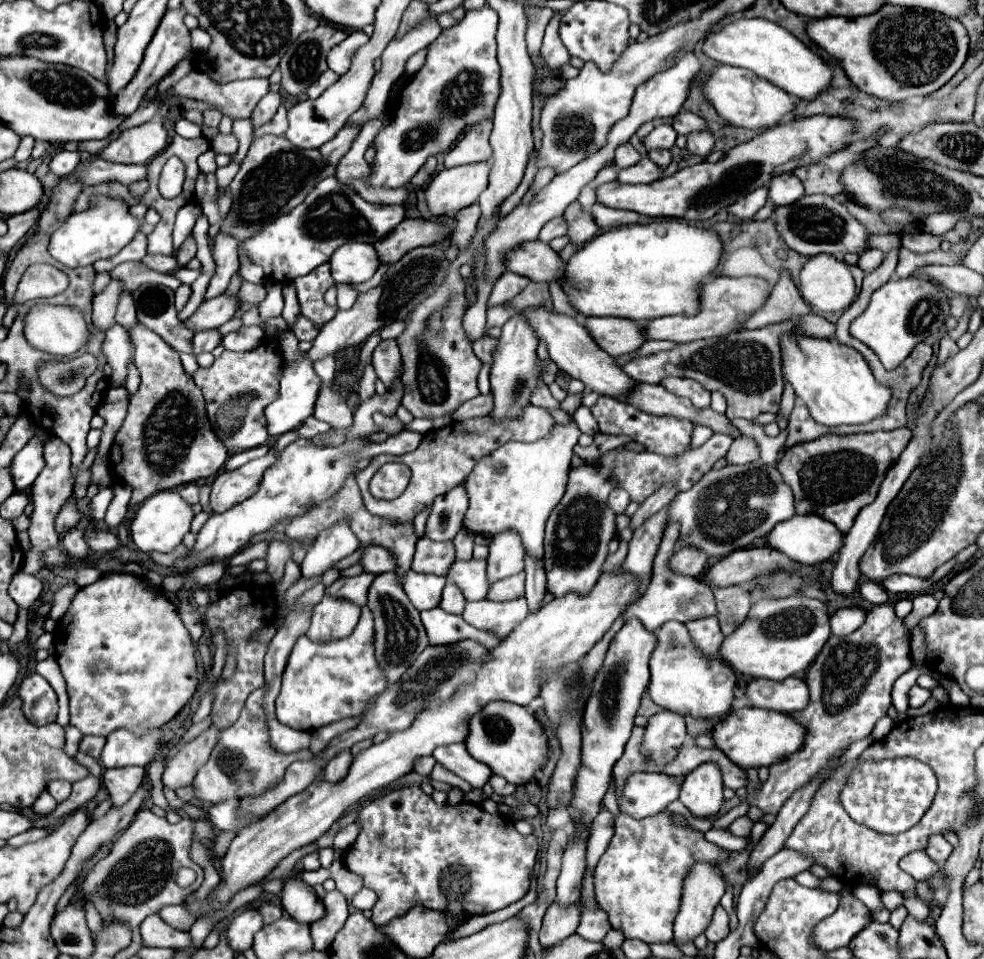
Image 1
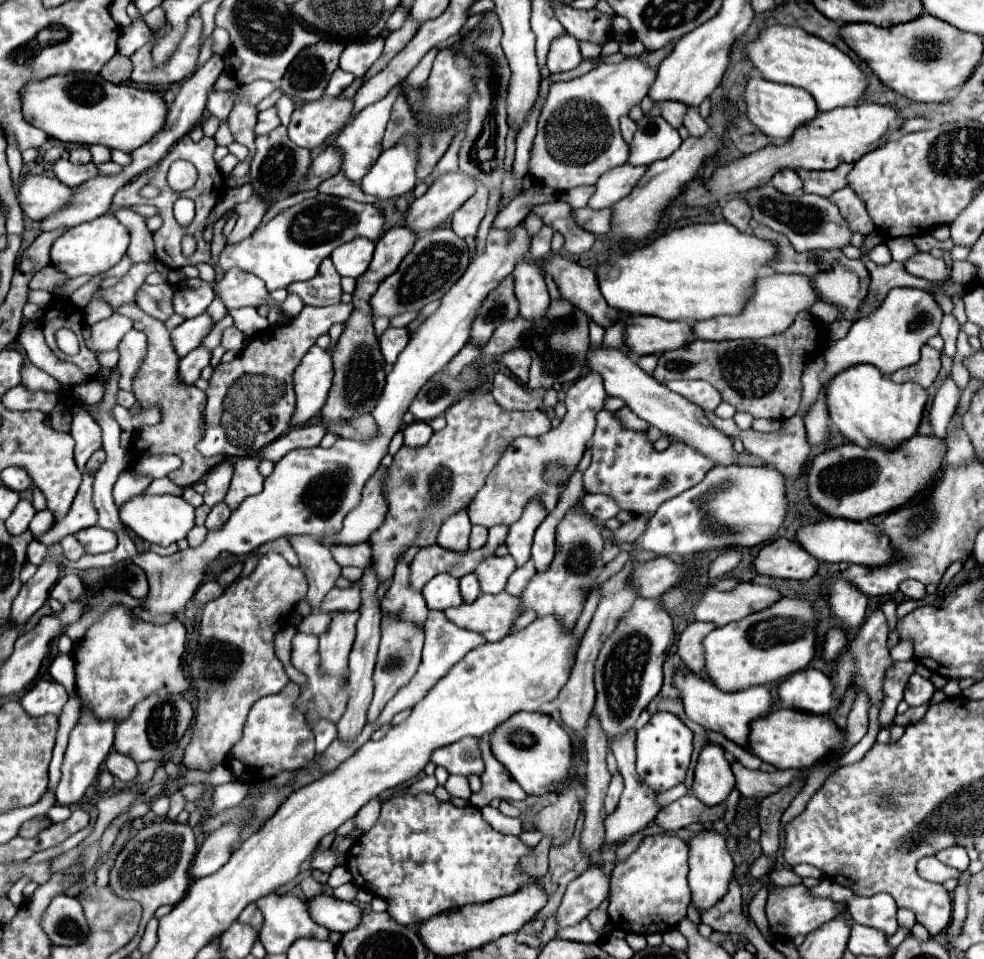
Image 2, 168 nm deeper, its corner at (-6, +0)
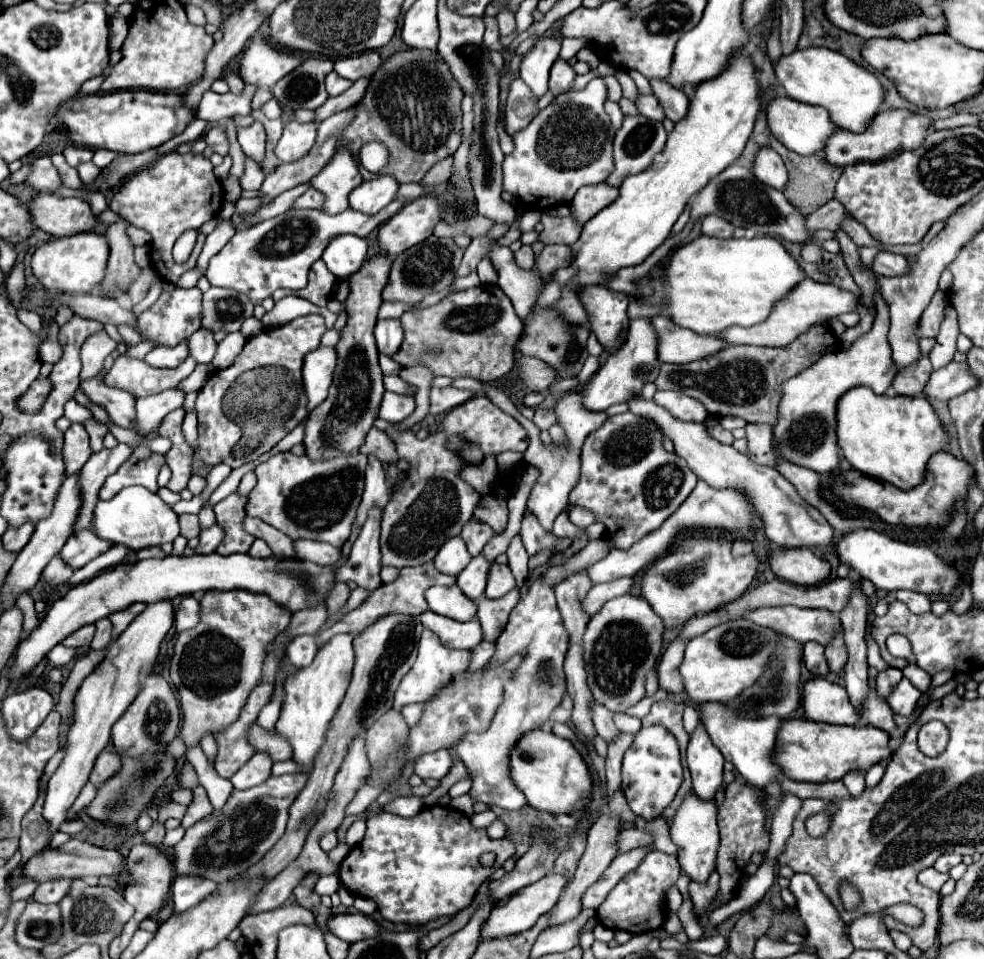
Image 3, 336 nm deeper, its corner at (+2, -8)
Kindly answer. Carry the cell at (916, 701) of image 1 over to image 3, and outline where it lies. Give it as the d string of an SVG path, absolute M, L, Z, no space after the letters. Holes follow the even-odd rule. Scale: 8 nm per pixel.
M901 679L891 693L887 695L887 705L897 713L897 715L911 715L917 701L921 699L921 693L911 685L909 679Z

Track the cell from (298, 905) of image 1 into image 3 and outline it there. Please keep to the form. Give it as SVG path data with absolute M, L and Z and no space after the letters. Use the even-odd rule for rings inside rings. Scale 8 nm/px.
M343 913L343 915L333 915L329 919L329 931L347 943L355 943L361 939L377 937L383 931L383 927L367 915Z

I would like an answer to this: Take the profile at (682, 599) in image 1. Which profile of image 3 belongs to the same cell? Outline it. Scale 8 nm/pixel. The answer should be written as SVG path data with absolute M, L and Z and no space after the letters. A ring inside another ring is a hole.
M765 607L747 613L745 619L785 633L799 643L817 641L829 645L837 633L841 633L841 621L837 613L825 609L801 609L801 607Z

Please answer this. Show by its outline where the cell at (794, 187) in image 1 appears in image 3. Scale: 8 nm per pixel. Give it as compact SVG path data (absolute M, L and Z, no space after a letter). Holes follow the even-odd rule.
M761 147L755 155L753 161L753 173L755 177L765 183L771 185L775 189L783 189L785 181L787 181L787 169L783 159L769 147Z

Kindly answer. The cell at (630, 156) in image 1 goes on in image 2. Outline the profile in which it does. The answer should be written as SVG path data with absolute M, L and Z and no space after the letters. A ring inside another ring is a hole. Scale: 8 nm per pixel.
M623 117L623 119L621 119L621 135L623 135L623 139L625 139L627 145L631 145L635 129L637 129L637 125L635 125L629 117Z

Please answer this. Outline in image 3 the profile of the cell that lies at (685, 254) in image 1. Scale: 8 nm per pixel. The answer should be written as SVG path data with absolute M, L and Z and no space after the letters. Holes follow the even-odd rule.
M701 235L699 239L691 241L689 245L679 247L665 263L663 271L655 267L643 283L653 285L653 297L641 297L647 303L667 303L667 315L685 329L693 329L699 335L719 335L725 329L739 325L739 327L753 327L763 323L773 305L785 299L801 281L805 279L805 271L801 265L785 251L779 239L773 237L755 237L755 239L727 239L717 241L715 237Z

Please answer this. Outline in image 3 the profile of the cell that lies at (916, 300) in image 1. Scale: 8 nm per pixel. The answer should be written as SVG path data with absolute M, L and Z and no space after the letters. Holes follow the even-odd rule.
M879 293L874 296L877 309L873 329L859 337L847 349L837 353L829 353L821 357L817 363L807 367L805 371L793 375L785 383L781 383L781 403L777 423L773 425L773 447L777 455L785 461L791 461L799 467L807 467L817 473L833 473L839 469L839 445L837 445L837 401L841 395L853 387L869 387L873 393L883 395L897 369L893 369L891 349L887 341L889 333L889 309L885 309L885 301Z

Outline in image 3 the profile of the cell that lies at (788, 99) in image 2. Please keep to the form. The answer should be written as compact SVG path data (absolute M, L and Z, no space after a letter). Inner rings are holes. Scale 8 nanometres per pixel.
M777 97L767 107L767 119L771 133L789 149L799 155L815 155L823 153L827 139L839 129L833 121L827 109L817 105L807 105L801 101L795 101L791 97Z

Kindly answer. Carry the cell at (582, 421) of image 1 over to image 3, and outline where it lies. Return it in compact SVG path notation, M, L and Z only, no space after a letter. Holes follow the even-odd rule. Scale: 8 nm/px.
M627 411L609 417L597 431L587 437L581 453L581 479L569 499L571 505L587 507L597 515L597 521L607 527L605 539L611 543L613 549L629 549L647 533L659 529L663 521L673 515L679 505L689 497L689 493L695 489L695 483L697 475L689 469L689 465L675 453L665 451L661 427L655 425L651 419Z

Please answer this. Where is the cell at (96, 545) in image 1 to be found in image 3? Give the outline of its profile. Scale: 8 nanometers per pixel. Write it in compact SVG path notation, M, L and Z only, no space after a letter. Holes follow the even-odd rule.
M79 529L75 531L63 549L59 551L59 557L71 567L71 569L81 569L101 553L105 553L113 543L99 539L91 529Z

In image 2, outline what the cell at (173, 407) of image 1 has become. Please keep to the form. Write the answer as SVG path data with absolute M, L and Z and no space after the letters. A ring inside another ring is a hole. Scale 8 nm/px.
M123 305L117 311L121 315L127 315L133 321L133 327L147 335L147 343L149 343L147 357L143 359L143 363L135 375L135 381L133 381L133 393L145 409L157 407L161 411L161 421L157 425L141 427L131 451L137 457L163 455L163 453L177 455L183 461L183 465L177 471L169 473L169 479L179 487L191 487L201 477L205 477L215 465L219 465L227 459L225 455L203 457L197 451L197 443L203 437L203 411L205 411L207 395L205 395L205 391L201 391L193 385L185 385L181 381L181 377L179 377L179 355L175 353L171 335L161 321L141 313L141 309L137 309L137 305Z

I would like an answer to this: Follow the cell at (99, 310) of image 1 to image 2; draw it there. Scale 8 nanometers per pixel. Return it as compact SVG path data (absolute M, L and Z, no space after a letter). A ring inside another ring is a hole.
M113 313L109 319L103 319L91 327L91 339L87 341L87 347L91 351L109 351L117 349L123 335L133 327L133 323L123 317L121 313Z

